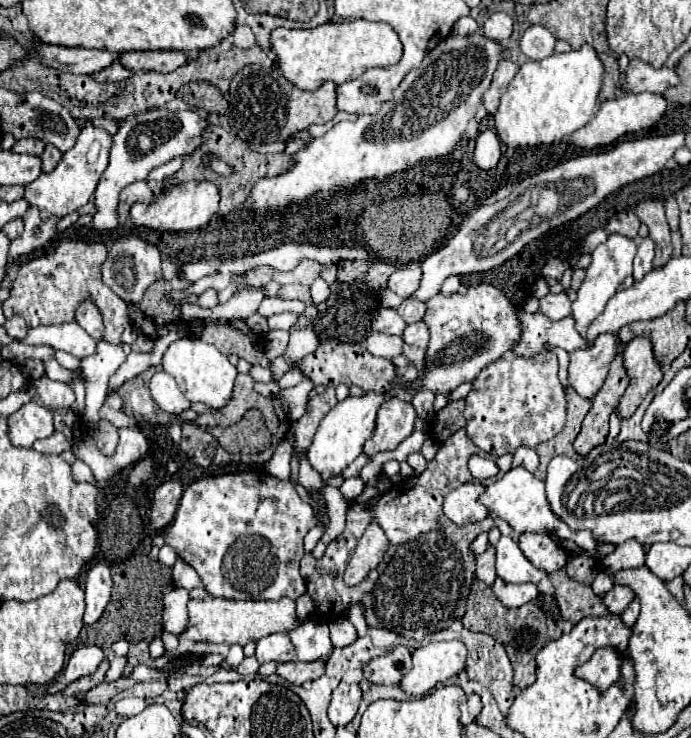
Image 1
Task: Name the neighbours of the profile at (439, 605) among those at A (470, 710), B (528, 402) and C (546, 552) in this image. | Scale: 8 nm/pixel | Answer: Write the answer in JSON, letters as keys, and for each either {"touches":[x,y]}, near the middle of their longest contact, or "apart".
{"A":"apart","B":{"touches":[472,441]},"C":"apart"}

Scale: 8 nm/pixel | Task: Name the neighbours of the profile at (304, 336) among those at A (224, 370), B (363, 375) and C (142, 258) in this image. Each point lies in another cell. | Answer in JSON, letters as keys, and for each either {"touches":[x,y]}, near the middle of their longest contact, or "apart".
{"A":"apart","B":{"touches":[308,354]},"C":"apart"}

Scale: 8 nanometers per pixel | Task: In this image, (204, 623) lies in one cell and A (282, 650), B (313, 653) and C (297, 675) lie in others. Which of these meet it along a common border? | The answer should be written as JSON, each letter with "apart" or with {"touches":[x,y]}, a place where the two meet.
{"A":{"touches":[270,634]},"B":{"touches":[294,628]},"C":"apart"}

